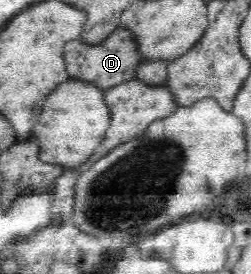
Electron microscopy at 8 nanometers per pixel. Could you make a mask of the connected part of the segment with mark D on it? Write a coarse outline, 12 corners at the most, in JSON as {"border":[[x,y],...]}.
{"border":[[122,28],[96,46],[68,41],[69,79],[100,91],[135,79],[142,64]]}

